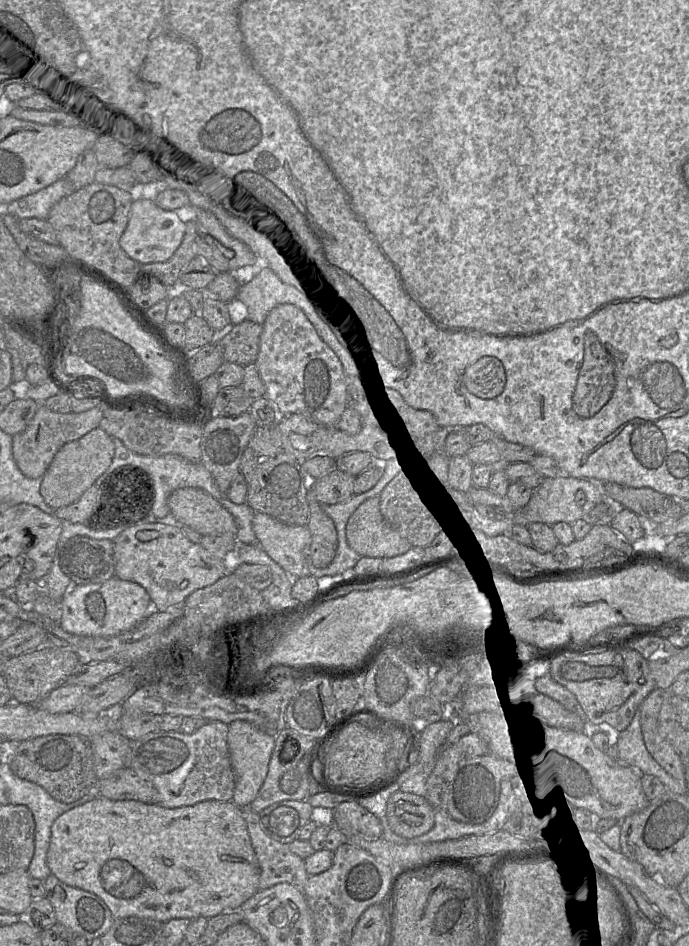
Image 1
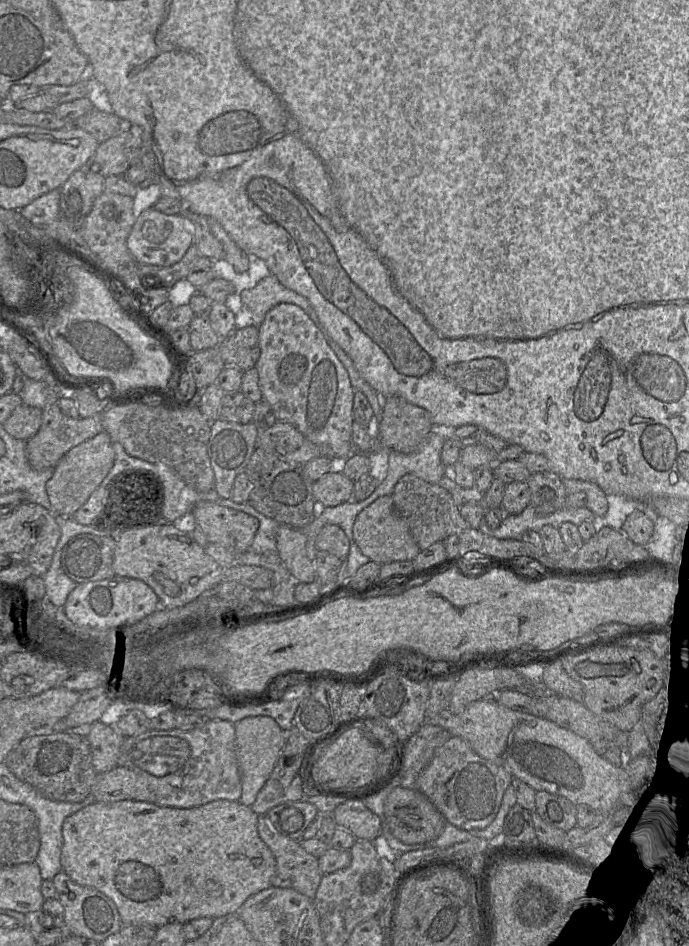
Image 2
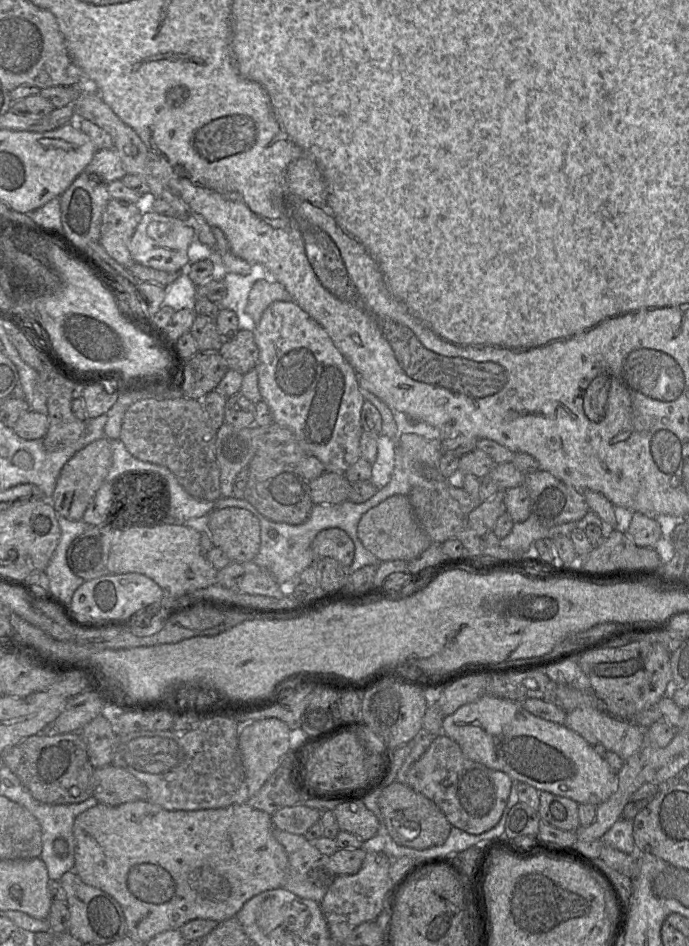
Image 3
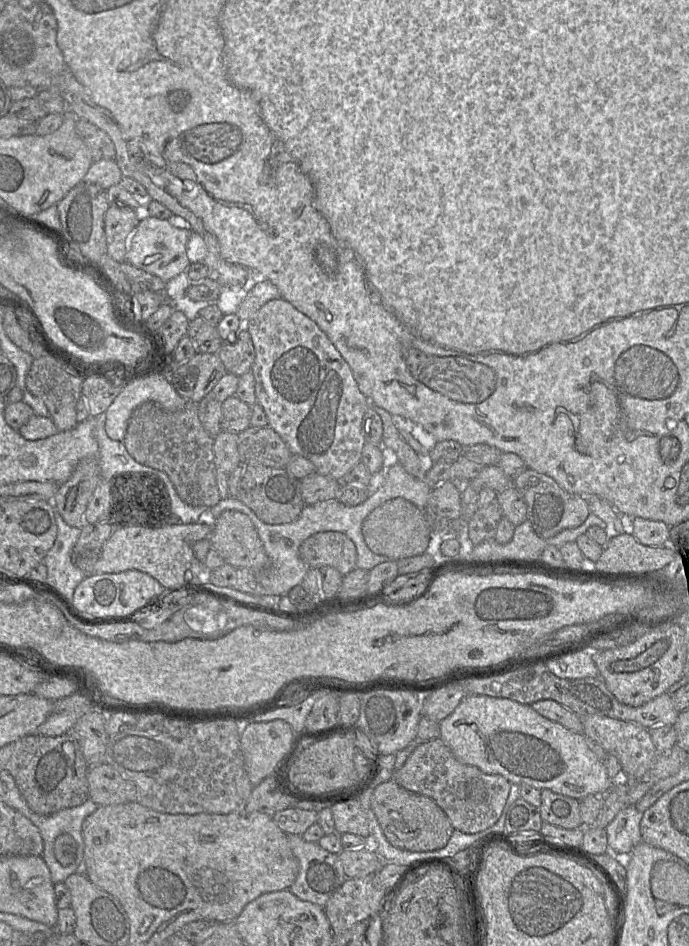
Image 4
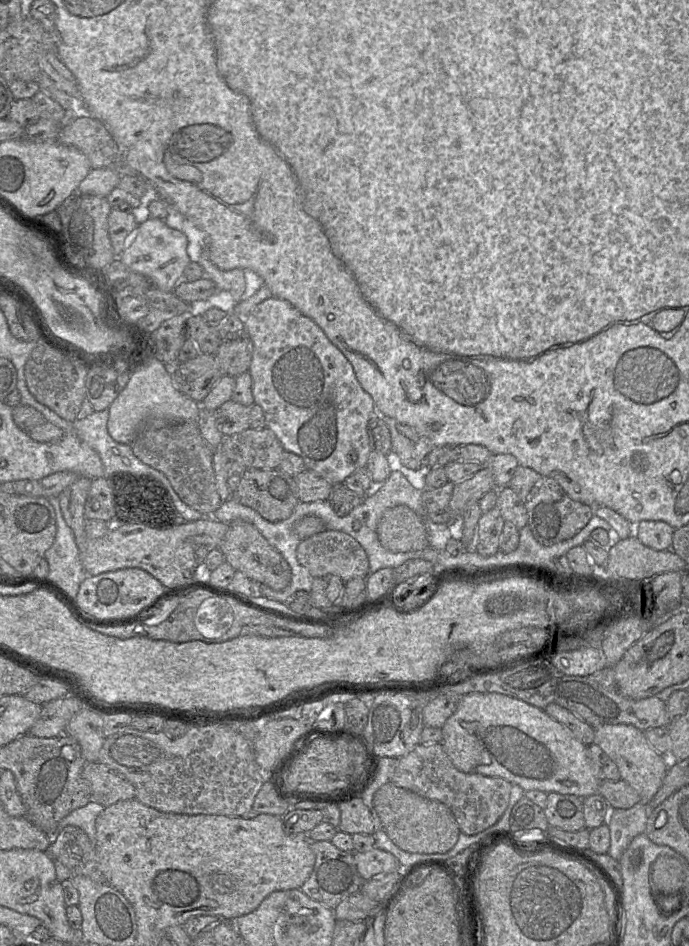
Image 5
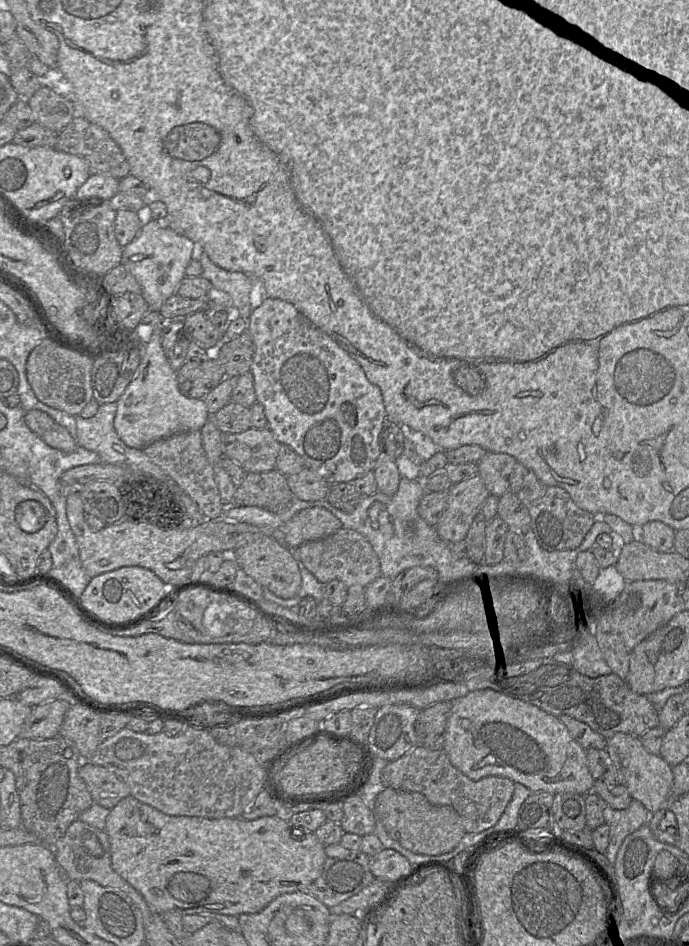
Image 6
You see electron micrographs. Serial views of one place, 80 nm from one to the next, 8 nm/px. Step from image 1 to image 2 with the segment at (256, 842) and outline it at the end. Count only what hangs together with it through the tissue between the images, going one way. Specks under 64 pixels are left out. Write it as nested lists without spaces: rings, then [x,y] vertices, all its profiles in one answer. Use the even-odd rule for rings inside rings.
[[[266,815],[258,816],[257,830],[276,860],[271,886],[292,888],[314,899],[324,875],[318,858],[306,852],[297,840],[280,834]]]

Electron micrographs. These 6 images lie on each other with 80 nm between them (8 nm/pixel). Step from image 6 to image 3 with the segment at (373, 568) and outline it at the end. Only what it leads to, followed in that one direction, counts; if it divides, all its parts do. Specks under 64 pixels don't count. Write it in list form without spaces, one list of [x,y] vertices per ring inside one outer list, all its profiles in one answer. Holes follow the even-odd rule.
[[[326,528],[320,531],[312,542],[314,564],[317,559],[330,557],[348,568],[354,557],[354,543],[340,528]]]

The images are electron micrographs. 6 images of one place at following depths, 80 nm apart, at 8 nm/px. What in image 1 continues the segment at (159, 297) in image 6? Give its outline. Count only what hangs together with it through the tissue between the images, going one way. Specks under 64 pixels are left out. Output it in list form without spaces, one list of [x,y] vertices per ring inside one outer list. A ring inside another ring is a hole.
[[[134,200],[127,227],[119,240],[120,246],[130,258],[142,264],[165,262],[180,246],[187,222],[194,220],[192,213],[163,210],[152,200]]]

